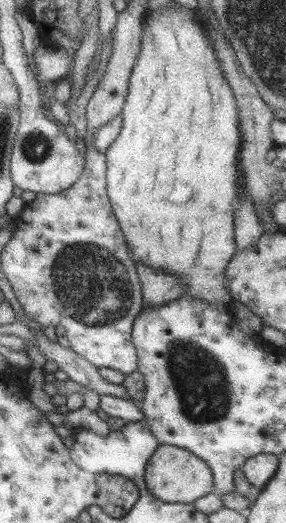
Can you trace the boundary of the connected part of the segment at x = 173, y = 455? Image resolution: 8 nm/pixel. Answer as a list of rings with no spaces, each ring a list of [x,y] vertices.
[[[159,445],[142,474],[146,489],[166,503],[193,504],[196,498],[213,493],[213,479],[210,468],[188,450],[171,445]]]

